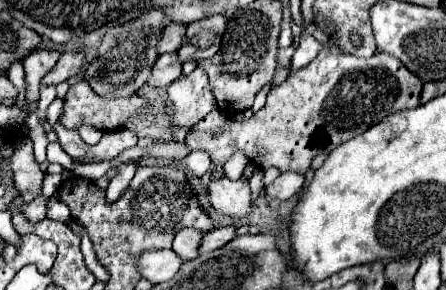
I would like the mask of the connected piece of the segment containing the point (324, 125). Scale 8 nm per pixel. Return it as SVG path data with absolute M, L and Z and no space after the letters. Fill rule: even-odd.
M328 46L292 78L272 88L266 98L266 106L260 108L250 120L234 120L226 128L224 116L218 110L212 110L192 128L186 144L192 150L200 148L210 152L212 162L216 162L212 178L224 176L224 164L238 150L262 170L274 166L280 172L292 170L306 174L312 158L324 152L330 144L336 148L338 144L366 132L384 116L416 108L420 104L420 92L422 80L390 54L382 52L370 58L356 58L338 46ZM216 126L226 132L210 136L208 130L214 130Z

